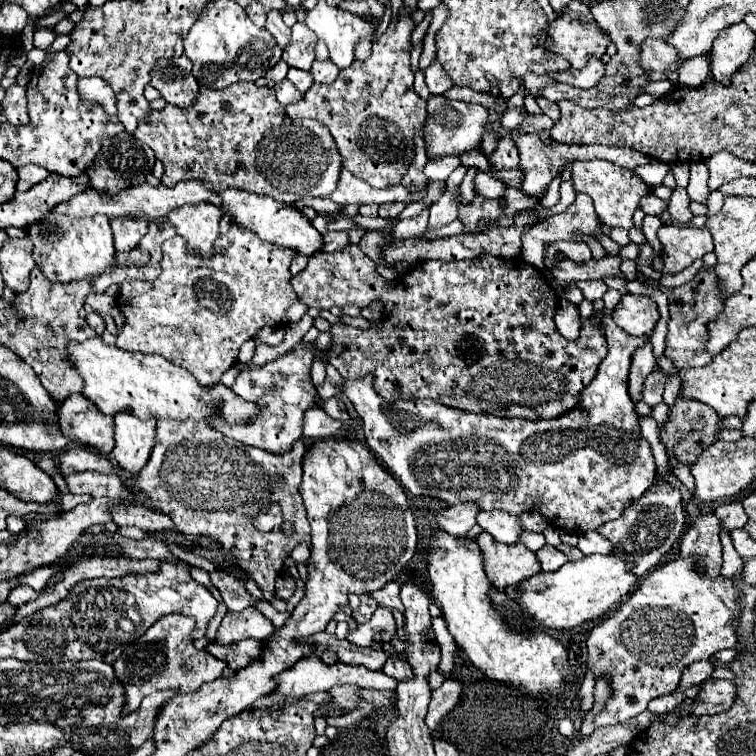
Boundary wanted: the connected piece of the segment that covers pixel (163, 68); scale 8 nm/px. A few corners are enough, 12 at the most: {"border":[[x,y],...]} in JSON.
{"border":[[183,56],[163,58],[151,84],[175,106],[191,106],[199,84]]}

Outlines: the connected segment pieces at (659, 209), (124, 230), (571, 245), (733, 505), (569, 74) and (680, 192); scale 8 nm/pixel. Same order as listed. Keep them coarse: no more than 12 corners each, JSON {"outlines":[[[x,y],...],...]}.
{"outlines":[[[655,194],[641,200],[645,214],[661,216],[667,202]],[[144,216],[110,220],[115,252],[133,250],[149,230]],[[557,242],[561,252],[577,264],[591,260],[583,242]],[[729,502],[715,510],[727,530],[747,522],[741,502]],[[589,58],[581,70],[549,74],[577,88],[595,86],[605,74],[603,60]],[[685,188],[673,190],[669,214],[685,224],[693,218]]]}

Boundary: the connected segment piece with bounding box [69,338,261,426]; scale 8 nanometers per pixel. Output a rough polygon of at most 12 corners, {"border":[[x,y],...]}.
{"border":[[69,346],[107,416],[247,426],[261,412],[161,354]]}

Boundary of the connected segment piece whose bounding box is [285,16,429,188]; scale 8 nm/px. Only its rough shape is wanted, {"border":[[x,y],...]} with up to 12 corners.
{"border":[[411,30],[313,84],[291,118],[325,124],[353,176],[401,184],[423,136]]}

